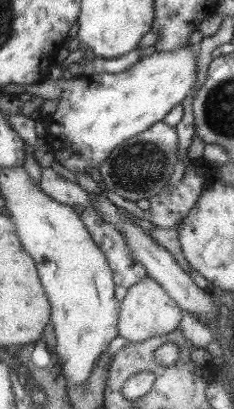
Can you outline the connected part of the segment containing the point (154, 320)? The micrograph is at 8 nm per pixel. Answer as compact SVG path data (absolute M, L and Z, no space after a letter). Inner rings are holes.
M148 276L131 286L118 304L117 336L128 344L139 344L149 338L167 335L178 328L182 317L175 302Z

